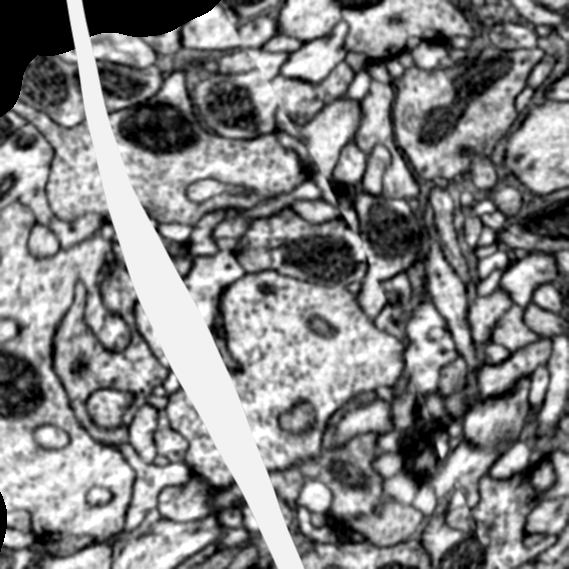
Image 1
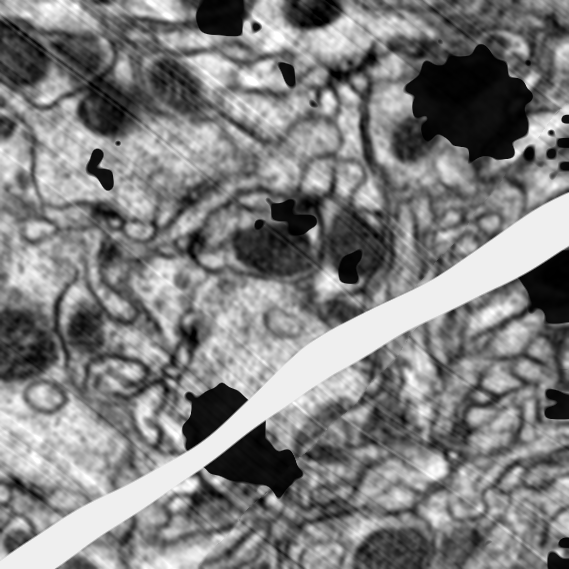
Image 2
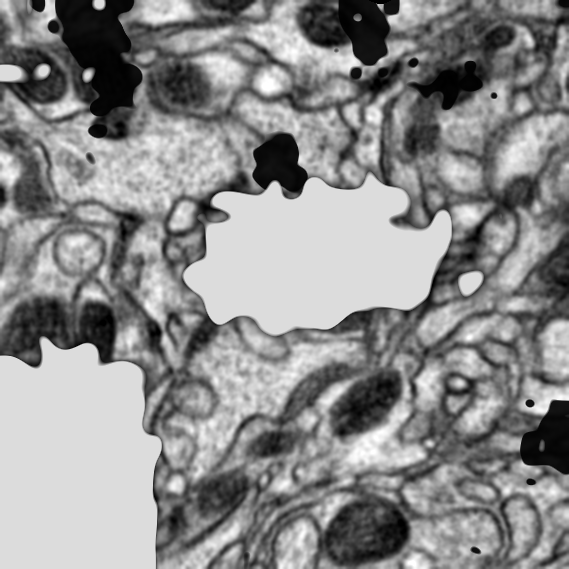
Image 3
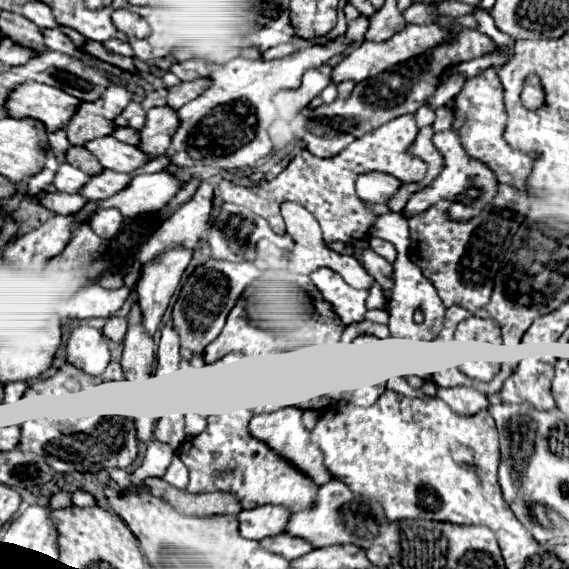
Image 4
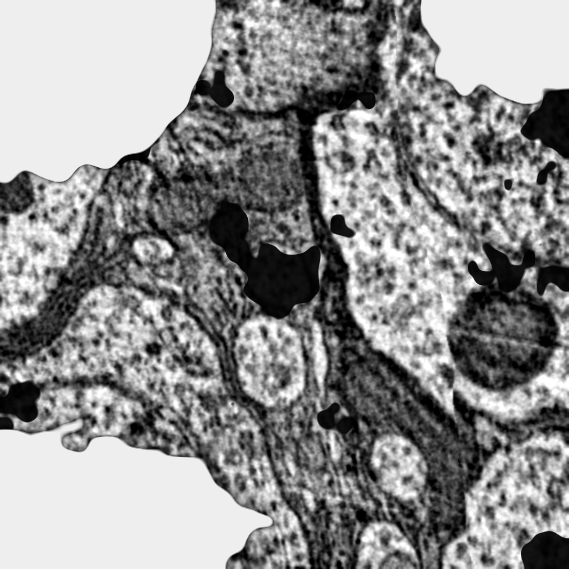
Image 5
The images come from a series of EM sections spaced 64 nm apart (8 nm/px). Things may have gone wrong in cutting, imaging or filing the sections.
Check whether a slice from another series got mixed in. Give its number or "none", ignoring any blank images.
5

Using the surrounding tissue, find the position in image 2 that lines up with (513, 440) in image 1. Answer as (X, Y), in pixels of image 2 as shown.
(511, 464)

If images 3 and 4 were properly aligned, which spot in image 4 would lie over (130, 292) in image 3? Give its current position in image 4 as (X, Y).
(431, 292)

